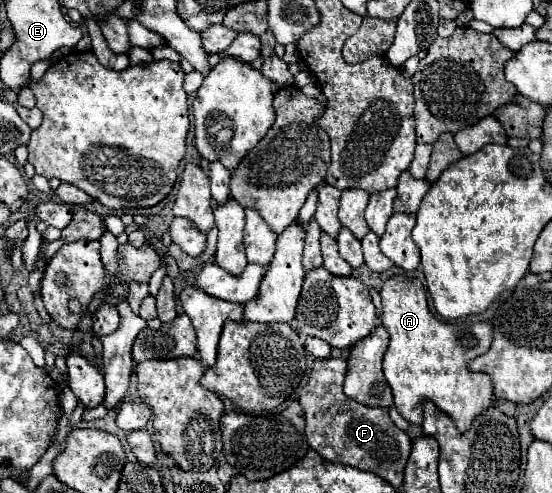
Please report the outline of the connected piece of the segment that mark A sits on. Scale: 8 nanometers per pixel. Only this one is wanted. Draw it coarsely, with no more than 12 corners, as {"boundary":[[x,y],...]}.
{"boundary":[[388,278],[384,376],[422,424],[432,400],[464,432],[492,404],[470,372],[492,322],[442,322],[418,278]]}

